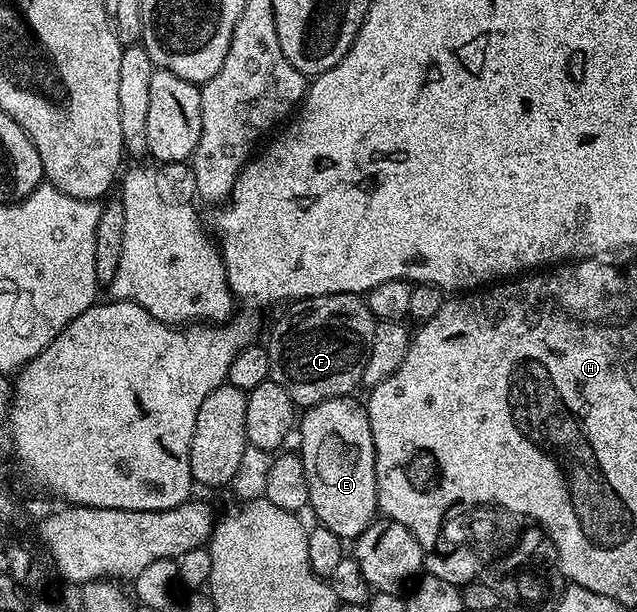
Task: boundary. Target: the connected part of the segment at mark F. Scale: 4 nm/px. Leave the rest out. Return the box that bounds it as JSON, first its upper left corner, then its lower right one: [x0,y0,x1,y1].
[265,294,377,408]

